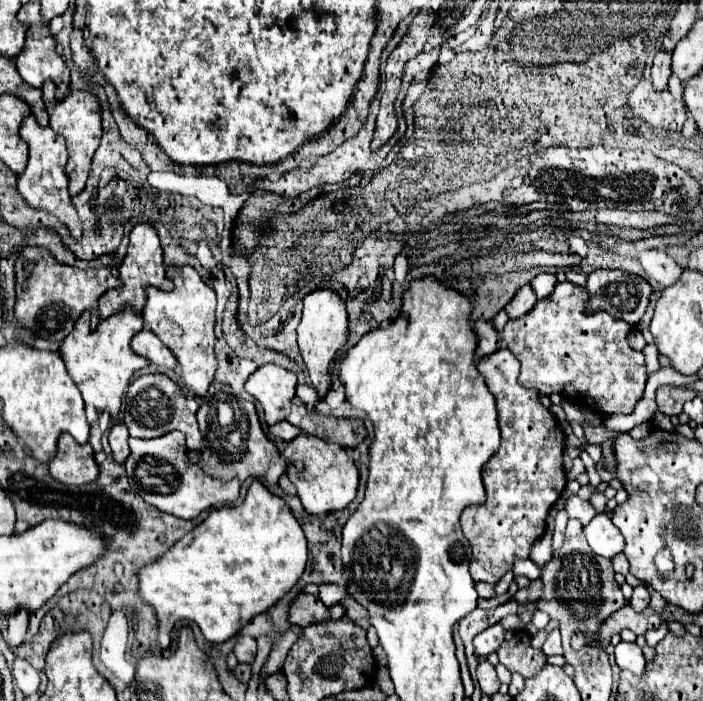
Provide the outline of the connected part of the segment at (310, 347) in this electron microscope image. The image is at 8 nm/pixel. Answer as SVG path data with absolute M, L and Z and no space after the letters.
M315 290L303 300L303 318L297 328L297 344L301 358L307 366L309 378L319 394L319 400L325 398L331 386L331 362L335 360L337 350L347 342L347 310L341 298L333 290Z

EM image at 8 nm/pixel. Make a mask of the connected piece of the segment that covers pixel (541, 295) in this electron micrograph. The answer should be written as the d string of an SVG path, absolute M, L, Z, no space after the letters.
M537 274L537 276L531 280L531 288L533 288L537 300L545 300L545 298L553 292L555 284L557 284L555 274Z

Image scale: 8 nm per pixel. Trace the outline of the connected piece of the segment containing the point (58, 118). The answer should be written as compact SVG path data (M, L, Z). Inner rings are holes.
M47 80L43 84L43 102L49 114L49 126L61 134L67 142L67 152L69 152L69 162L67 162L67 178L69 178L69 196L77 196L85 182L87 182L87 174L89 174L89 164L91 158L99 146L101 140L101 112L99 112L99 100L97 96L89 94L89 92L73 92L69 94L63 102L55 102L55 84L51 80Z

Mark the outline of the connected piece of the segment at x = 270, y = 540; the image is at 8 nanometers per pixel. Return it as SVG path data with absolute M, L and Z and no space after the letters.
M253 480L249 492L239 506L223 506L213 510L205 522L185 534L165 556L141 568L139 598L153 608L157 616L157 640L161 648L171 645L171 631L179 620L193 620L207 642L219 644L233 638L257 614L263 614L281 600L299 580L307 562L307 540L289 506L273 496L259 480Z

